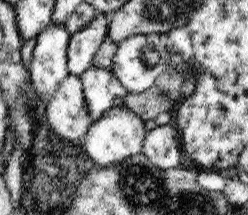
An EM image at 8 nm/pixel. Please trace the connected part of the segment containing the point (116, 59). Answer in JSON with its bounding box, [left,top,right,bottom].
[110,35,170,93]

